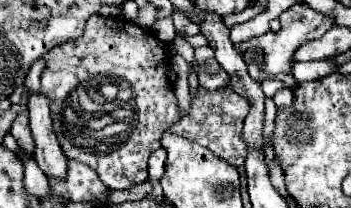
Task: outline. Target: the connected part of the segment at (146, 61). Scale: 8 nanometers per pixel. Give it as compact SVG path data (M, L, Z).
M92 16L80 38L54 46L42 60L46 64L40 76L42 92L50 100L50 116L64 156L94 168L98 178L114 190L126 190L146 182L150 154L160 148L164 130L180 120L174 86L166 76L170 66L168 46L160 42L154 32L140 28L130 20L126 22L122 16Z

